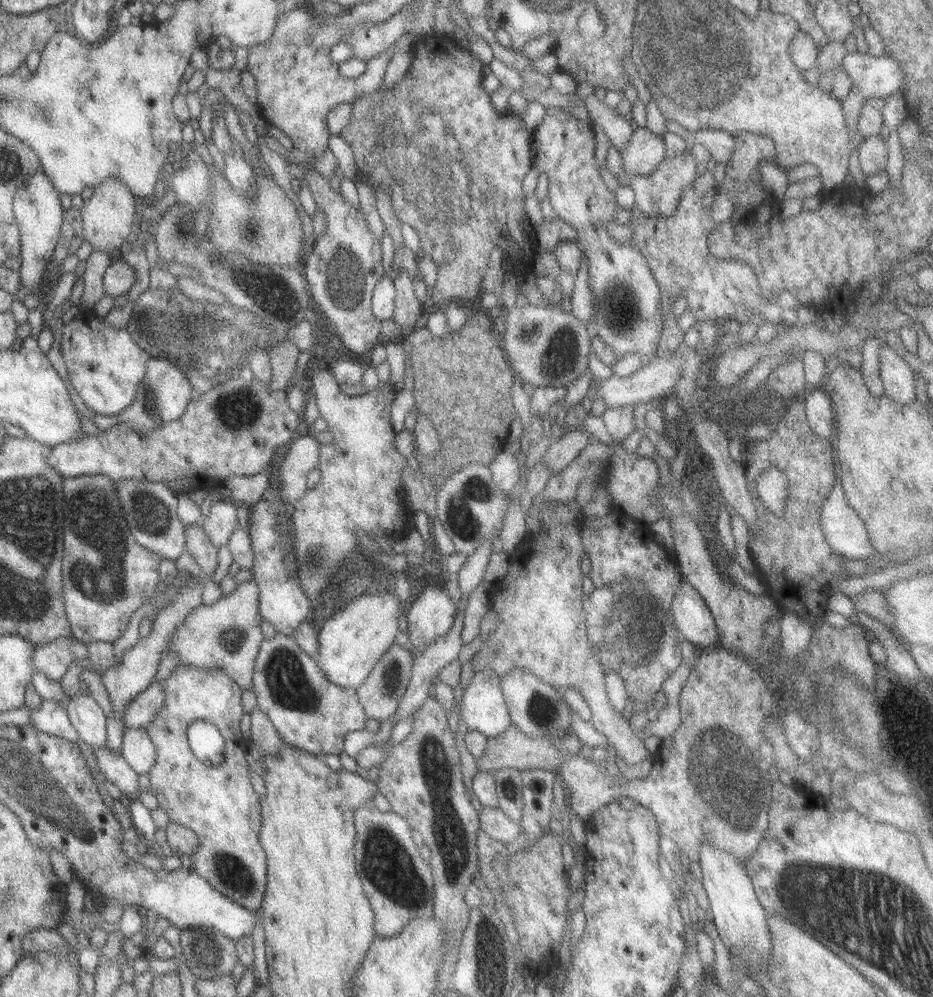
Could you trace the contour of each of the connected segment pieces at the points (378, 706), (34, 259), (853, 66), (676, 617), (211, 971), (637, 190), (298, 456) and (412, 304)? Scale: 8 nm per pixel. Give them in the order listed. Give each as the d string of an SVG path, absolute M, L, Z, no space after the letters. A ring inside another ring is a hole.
M395 642L379 657L369 671L367 679L354 690L365 718L382 722L396 711L411 677L412 659L410 651Z
M41 170L27 175L12 196L12 217L18 226L20 242L18 257L21 263L18 278L21 288L31 296L40 296L43 291L41 278L49 266L50 256L58 241L62 214L64 213L61 209L59 196Z
M857 51L846 53L840 66L861 98L884 99L901 88L901 69L886 55L870 56Z
M681 581L676 588L669 613L676 632L699 650L717 648L716 626L709 609L694 588Z
M208 928L180 930L178 939L183 962L196 978L229 975L238 961L234 942Z
M612 146L609 147L605 159L606 167L609 172L617 178L619 185L625 184L633 191L635 202L633 208L647 217L669 217L675 213L681 191L689 186L695 178L696 162L691 157L688 150L682 152L674 158L666 158L657 165L657 168L647 176L627 174L622 170L622 158L619 151Z
M311 434L294 436L289 446L283 448L284 456L278 470L281 483L275 488L287 505L293 504L304 493L308 472L317 468L318 448Z
M403 269L393 281L395 289L394 307L392 310L393 322L407 332L422 324L423 314L419 302L413 295L413 282Z

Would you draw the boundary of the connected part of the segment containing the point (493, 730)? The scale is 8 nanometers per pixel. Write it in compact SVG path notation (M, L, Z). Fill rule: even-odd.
M489 667L477 669L469 678L467 686L463 689L458 712L467 730L473 730L485 737L494 737L511 726L505 701L498 689L498 678Z

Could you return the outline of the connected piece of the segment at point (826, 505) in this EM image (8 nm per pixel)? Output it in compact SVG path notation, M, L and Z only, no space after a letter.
M838 478L820 508L821 533L834 553L863 562L873 553L861 519L847 504Z

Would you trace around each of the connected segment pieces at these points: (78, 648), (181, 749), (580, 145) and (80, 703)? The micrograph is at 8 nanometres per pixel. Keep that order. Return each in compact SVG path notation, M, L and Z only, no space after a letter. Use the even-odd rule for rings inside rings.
M55 638L47 644L33 646L31 667L53 682L61 680L69 666L83 663L86 658L85 643L72 638Z
M175 667L167 680L162 681L164 699L162 707L144 728L153 743L155 758L147 773L147 790L155 796L159 808L163 808L169 822L188 828L197 837L198 845L189 854L190 870L203 878L213 889L229 898L239 907L255 912L261 908L266 888L266 856L259 844L260 806L258 795L251 788L246 752L237 744L241 740L239 720L243 716L241 690L221 671L209 671L193 667ZM193 721L210 722L224 738L225 760L217 766L209 766L197 760L186 741L186 730Z
M553 107L546 108L543 119L530 132L531 168L547 175L546 199L554 216L576 231L576 242L587 262L593 309L587 324L591 333L611 349L616 360L630 353L653 357L664 327L659 285L641 253L627 243L610 238L605 229L607 223L614 222L615 210L620 208L614 191L609 191L599 176L593 156L593 137L594 132L582 119Z
M77 693L68 697L63 707L75 729L78 740L93 748L103 747L106 741L106 716L97 703L83 694Z

